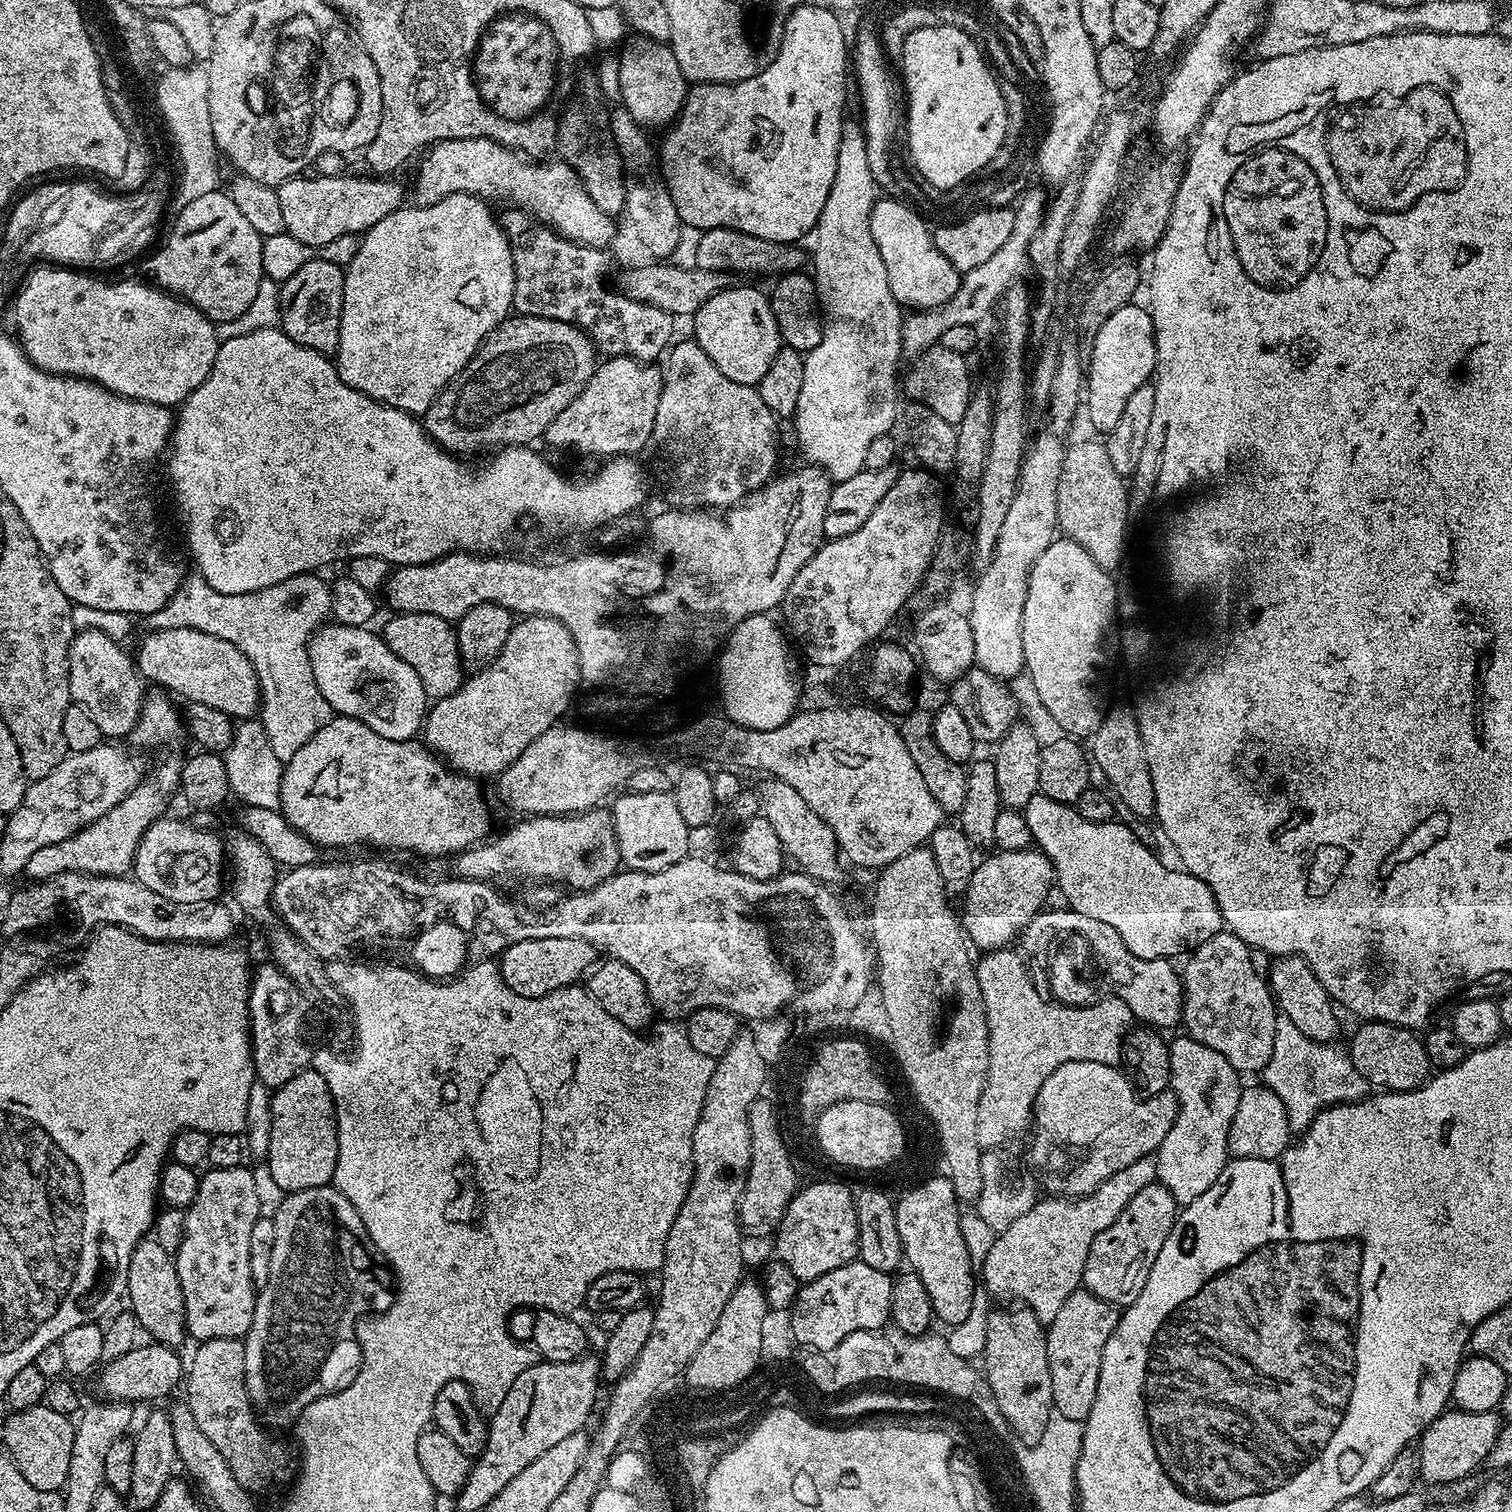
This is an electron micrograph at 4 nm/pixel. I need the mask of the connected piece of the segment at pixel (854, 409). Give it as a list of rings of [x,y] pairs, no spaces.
[[[845,119],[842,138],[838,142],[838,170],[834,170],[834,186],[830,186],[826,206],[822,206],[822,214],[814,229],[816,245],[812,252],[810,248],[810,268],[812,264],[816,294],[820,298],[824,318],[824,333],[822,342],[818,342],[814,350],[804,353],[802,391],[798,393],[794,417],[796,444],[808,459],[805,461],[811,467],[822,469],[833,482],[854,478],[854,474],[864,471],[867,448],[874,438],[889,435],[895,424],[897,427],[898,409],[902,404],[902,388],[898,383],[902,361],[902,306],[890,290],[886,265],[882,262],[882,254],[878,254],[874,234],[870,234],[870,214],[877,199],[878,189],[870,171],[870,154],[866,154],[864,125],[859,119]]]

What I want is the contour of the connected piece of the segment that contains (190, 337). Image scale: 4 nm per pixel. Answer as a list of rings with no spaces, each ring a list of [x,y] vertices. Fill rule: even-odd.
[[[36,266],[31,269],[24,277],[22,283],[19,285],[18,291],[14,296],[14,306],[16,302],[16,332],[15,335],[18,337],[18,343],[23,348],[25,354],[30,358],[30,362],[34,362],[44,372],[52,372],[55,376],[79,376],[81,380],[92,380],[96,384],[102,385],[106,391],[113,392],[114,395],[125,396],[127,399],[141,400],[146,403],[156,403],[165,406],[179,406],[183,404],[184,400],[190,394],[194,394],[194,390],[198,390],[198,386],[202,386],[202,382],[206,382],[206,378],[210,374],[210,370],[214,366],[214,358],[218,354],[220,349],[221,341],[216,336],[216,324],[209,320],[207,316],[203,316],[193,304],[187,304],[184,300],[180,299],[179,296],[172,296],[168,292],[165,292],[162,288],[157,288],[151,283],[143,282],[139,284],[136,280],[116,280],[111,284],[108,280],[91,280],[91,275],[85,274],[80,270],[73,270],[67,266]]]

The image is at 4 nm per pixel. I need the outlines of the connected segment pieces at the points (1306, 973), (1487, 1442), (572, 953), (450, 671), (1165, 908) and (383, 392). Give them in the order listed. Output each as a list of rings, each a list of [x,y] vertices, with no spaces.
[[[1278,956],[1273,959],[1272,967],[1266,973],[1269,988],[1272,990],[1272,997],[1276,999],[1276,1007],[1306,1038],[1314,1042],[1331,1044],[1340,1032],[1340,1020],[1336,1017],[1337,1005],[1329,996],[1326,986],[1318,982],[1314,970],[1302,959],[1301,956]]]
[[[1445,1410],[1437,1420],[1430,1422],[1428,1429],[1418,1437],[1419,1479],[1428,1484],[1456,1484],[1459,1480],[1466,1479],[1480,1463],[1483,1465],[1487,1461],[1490,1450],[1494,1450],[1501,1423],[1502,1417],[1499,1411],[1461,1412],[1459,1410]]]
[[[534,938],[530,942],[514,942],[514,946],[510,946],[501,954],[498,963],[506,986],[510,986],[514,994],[522,998],[542,998],[554,990],[570,988],[583,981],[591,973],[597,960],[598,949],[582,938]]]
[[[402,612],[389,617],[382,629],[386,646],[390,646],[390,650],[394,650],[394,654],[398,654],[398,658],[402,658],[406,666],[411,666],[418,678],[422,678],[428,697],[437,701],[459,690],[466,679],[466,669],[460,662],[453,621],[438,618],[438,614],[417,612]]]
[[[1043,794],[1030,798],[1022,813],[1035,847],[1050,858],[1058,892],[1060,888],[1061,894],[1068,899],[1067,907],[1078,914],[1086,914],[1086,918],[1114,926],[1130,954],[1147,960],[1183,957],[1193,948],[1202,946],[1202,942],[1214,938],[1214,934],[1225,931],[1224,919],[1210,886],[1206,886],[1202,878],[1191,876],[1179,867],[1167,868],[1151,847],[1138,840],[1128,824],[1086,822],[1073,805]]]
[[[451,192],[442,202],[434,202],[425,208],[419,206],[401,206],[382,222],[363,233],[360,249],[352,256],[352,261],[346,264],[344,274],[345,292],[342,294],[342,318],[340,319],[340,337],[338,350],[334,353],[336,373],[354,390],[366,394],[370,398],[380,400],[383,404],[394,406],[403,412],[423,414],[438,398],[438,394],[448,385],[462,369],[474,358],[482,342],[491,334],[498,325],[507,320],[513,311],[512,299],[514,298],[514,258],[510,254],[508,239],[497,217],[492,217],[492,212],[487,203],[478,196],[471,196],[465,192]]]

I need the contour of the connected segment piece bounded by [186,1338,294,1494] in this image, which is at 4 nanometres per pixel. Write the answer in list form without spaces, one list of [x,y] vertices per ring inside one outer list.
[[[214,1338],[197,1343],[195,1347],[192,1364],[190,1360],[186,1368],[186,1403],[190,1414],[194,1414],[194,1422],[198,1422],[198,1430],[202,1430],[207,1440],[218,1449],[218,1454],[226,1458],[230,1474],[234,1474],[234,1478],[238,1478],[238,1482],[248,1492],[261,1494],[275,1484],[287,1485],[294,1464],[288,1461],[283,1442],[271,1440],[265,1425],[254,1418],[246,1390],[246,1350],[243,1339]]]

